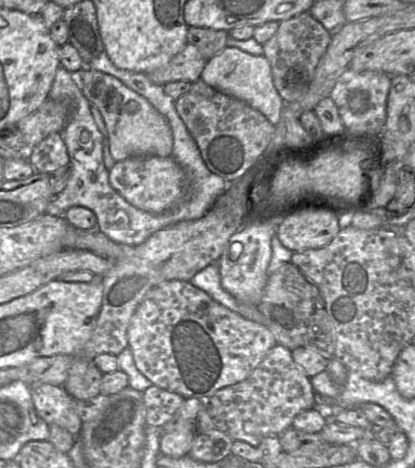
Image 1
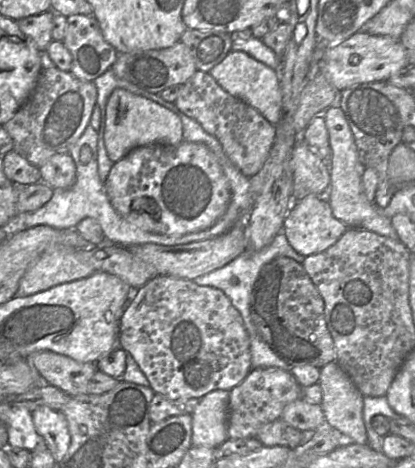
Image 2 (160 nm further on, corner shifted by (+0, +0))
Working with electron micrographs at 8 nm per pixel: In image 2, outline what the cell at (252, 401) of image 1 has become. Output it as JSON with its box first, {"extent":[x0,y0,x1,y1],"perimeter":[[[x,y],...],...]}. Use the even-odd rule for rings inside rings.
{"extent":[228,367,302,439],"perimeter":[[[277,367],[254,368],[248,373],[244,380],[229,391],[228,404],[228,439],[253,438],[258,430],[266,423],[281,417],[283,409],[291,402],[302,397],[302,387],[289,370]]]}

